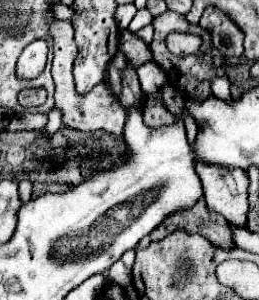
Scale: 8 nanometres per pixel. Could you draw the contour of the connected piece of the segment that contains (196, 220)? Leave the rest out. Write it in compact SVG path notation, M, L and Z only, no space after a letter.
M199 199L191 209L181 209L171 213L155 231L151 231L149 237L163 239L175 229L183 229L187 233L199 233L211 243L219 243L221 247L231 247L231 233L227 231L227 221L221 219L221 215L215 215L207 211L207 205L203 199Z

